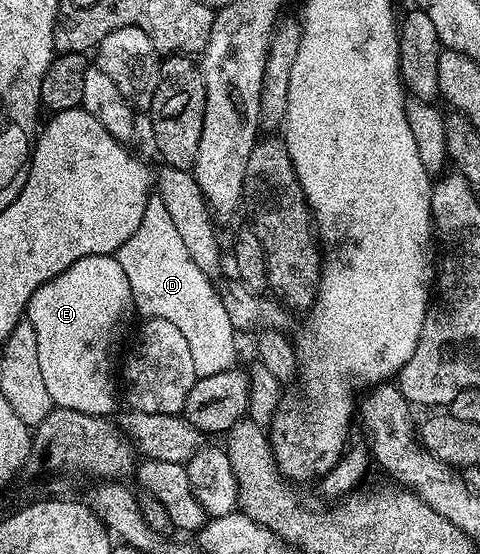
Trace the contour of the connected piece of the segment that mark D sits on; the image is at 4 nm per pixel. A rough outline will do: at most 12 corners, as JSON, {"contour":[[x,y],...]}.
{"contour":[[151,194],[116,258],[135,312],[184,333],[199,377],[235,366],[211,276]]}

